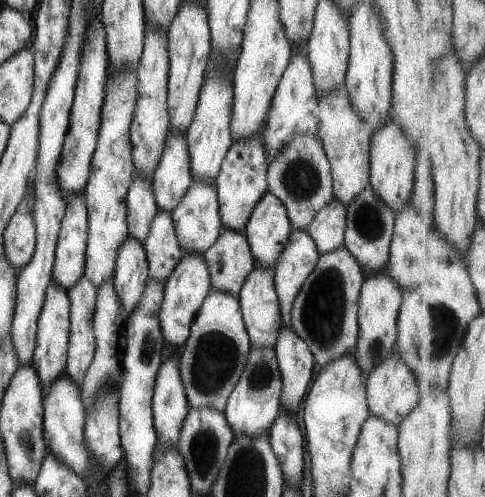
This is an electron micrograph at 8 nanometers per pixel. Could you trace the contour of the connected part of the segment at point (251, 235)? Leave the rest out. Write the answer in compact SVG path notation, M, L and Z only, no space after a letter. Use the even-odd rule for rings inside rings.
M266 192L253 206L243 233L253 256L252 266L271 268L275 272L275 262L283 244L287 242L292 228L283 203Z

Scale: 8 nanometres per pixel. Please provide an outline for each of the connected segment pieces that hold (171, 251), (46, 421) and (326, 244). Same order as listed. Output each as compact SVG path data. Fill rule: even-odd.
M157 211L142 243L147 256L148 278L165 282L182 253L173 230L172 212Z
M63 373L57 376L57 380L51 382L51 386L44 391L42 397L43 407L43 440L45 450L51 452L55 458L63 460L67 468L71 468L73 474L81 476L81 470L87 468L87 458L85 458L84 443L84 412L83 403L79 397L80 388Z
M335 197L313 216L306 229L313 238L311 242L315 242L318 256L343 244L346 222L346 208Z

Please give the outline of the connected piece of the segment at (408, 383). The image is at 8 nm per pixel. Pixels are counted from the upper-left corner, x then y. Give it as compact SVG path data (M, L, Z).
M393 348L389 352L387 358L383 358L377 366L373 366L373 370L369 372L369 376L364 379L364 387L367 398L367 410L369 416L379 416L387 422L391 422L395 428L398 428L399 422L405 418L405 414L415 406L417 397L419 396L419 387L413 372L407 368L407 364L399 358L397 349Z

